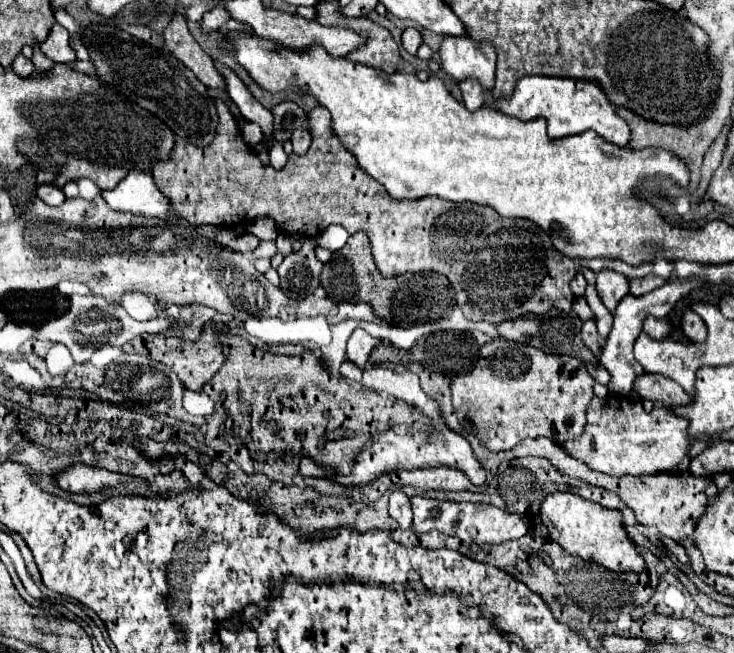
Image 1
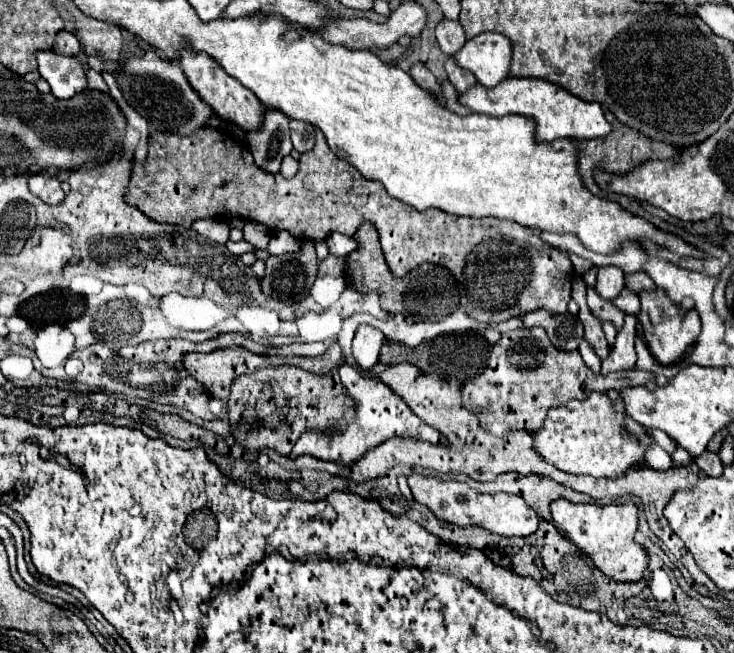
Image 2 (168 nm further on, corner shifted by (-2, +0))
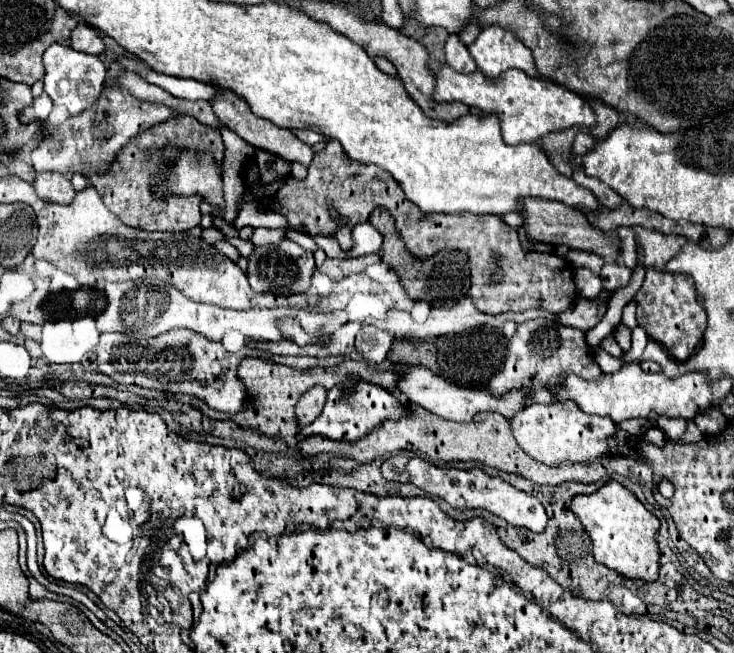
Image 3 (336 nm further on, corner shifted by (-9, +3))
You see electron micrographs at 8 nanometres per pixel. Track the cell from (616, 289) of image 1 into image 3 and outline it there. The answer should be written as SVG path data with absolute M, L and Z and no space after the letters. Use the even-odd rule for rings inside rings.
M605 262L599 276L603 280L603 288L607 292L615 292L621 286L627 286L627 282L631 278L631 270L623 264L617 264L617 262Z

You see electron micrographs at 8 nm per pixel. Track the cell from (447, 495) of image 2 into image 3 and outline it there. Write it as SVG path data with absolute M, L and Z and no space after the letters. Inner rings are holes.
M411 458L407 464L407 472L411 476L409 478L411 484L425 490L427 494L435 494L435 496L447 500L453 508L459 508L459 510L483 508L483 510L489 510L489 512L501 516L509 524L529 528L531 532L543 532L543 528L547 524L545 508L535 496L513 488L509 482L501 480L499 476L487 476L481 468L471 468L471 470L439 468L439 466L433 466L421 458Z

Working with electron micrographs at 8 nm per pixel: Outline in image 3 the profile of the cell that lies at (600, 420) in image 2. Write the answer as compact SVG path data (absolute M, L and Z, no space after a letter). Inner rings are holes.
M531 404L517 416L509 418L511 432L525 454L531 458L545 462L545 464L559 464L563 460L571 462L583 462L583 460L595 460L605 454L609 454L607 436L615 432L615 426L611 418L601 416L589 416L579 412L575 404Z

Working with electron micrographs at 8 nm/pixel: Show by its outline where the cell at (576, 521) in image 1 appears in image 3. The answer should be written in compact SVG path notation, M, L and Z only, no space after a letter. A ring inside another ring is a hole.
M609 478L605 486L601 486L593 494L575 496L571 502L573 514L583 522L585 530L593 540L593 558L607 568L643 582L655 582L659 576L659 546L657 532L661 522L617 480Z

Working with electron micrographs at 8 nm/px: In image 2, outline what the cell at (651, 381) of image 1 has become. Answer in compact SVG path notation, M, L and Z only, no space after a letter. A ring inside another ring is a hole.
M514 329L514 331L504 333L500 341L492 345L486 369L478 377L462 385L462 405L468 411L472 411L478 417L480 425L496 437L508 435L518 429L536 433L544 427L544 419L550 407L562 407L570 399L586 399L594 391L598 393L606 393L608 389L622 391L626 387L636 387L636 385L646 385L646 383L648 383L648 373L640 369L620 371L612 375L596 375L590 367L586 367L578 351L566 353L566 351L558 351L556 347L552 347L548 335L542 329Z

